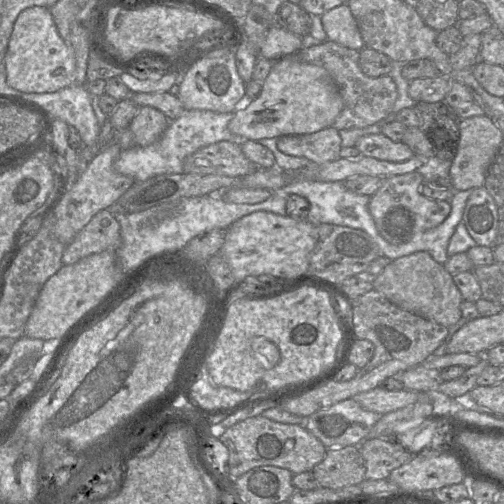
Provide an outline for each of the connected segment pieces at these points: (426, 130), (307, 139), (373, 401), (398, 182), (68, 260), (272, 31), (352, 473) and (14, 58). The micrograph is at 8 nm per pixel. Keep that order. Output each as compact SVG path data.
M418 102L414 106L420 119L419 129L432 145L434 156L453 161L460 139L460 121L445 102Z
M332 126L311 134L280 136L277 147L284 154L305 157L314 164L337 160L342 148L338 130Z
M376 387L372 390L356 394L352 398L363 408L380 415L404 408L418 401L426 392L415 392L406 388L398 391Z
M417 171L391 176L370 198L369 212L380 235L391 244L409 242L417 234L435 228L450 214L450 203L443 200L429 199L420 193L424 180Z
M103 209L90 219L70 244L66 245L62 263L70 265L92 254L116 250L120 243L119 222L109 209Z
M272 25L265 36L259 56L274 62L302 48L302 37L280 25Z
M359 445L329 448L312 473L320 487L341 489L366 480L366 465Z
M48 7L24 9L16 18L3 60L6 81L23 93L56 92L75 83L75 57L60 36Z

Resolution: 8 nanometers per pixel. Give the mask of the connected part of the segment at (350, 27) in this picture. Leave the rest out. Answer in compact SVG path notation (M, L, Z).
M347 3L326 11L321 15L321 22L328 40L357 51L364 48L357 22Z

